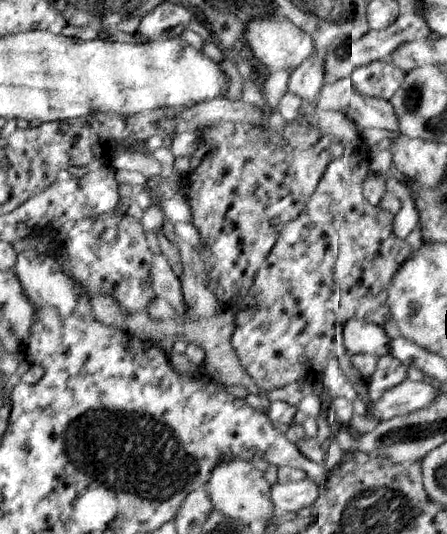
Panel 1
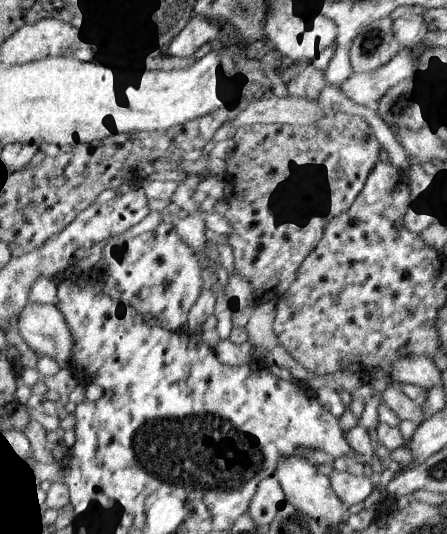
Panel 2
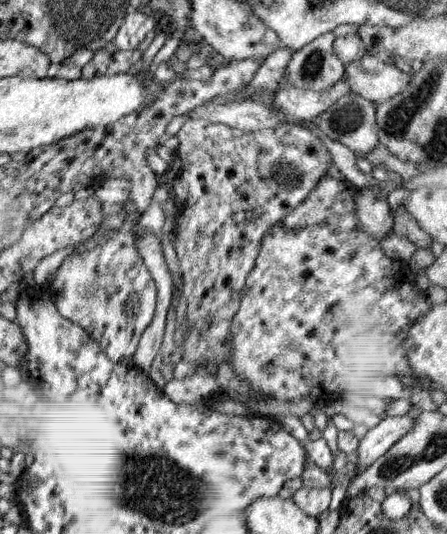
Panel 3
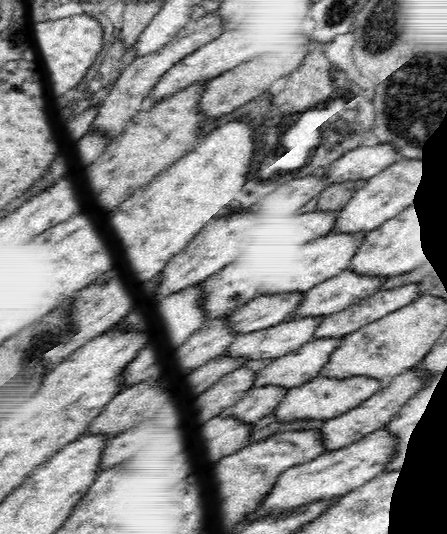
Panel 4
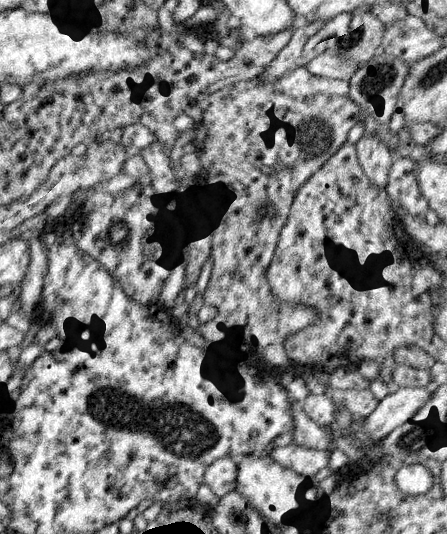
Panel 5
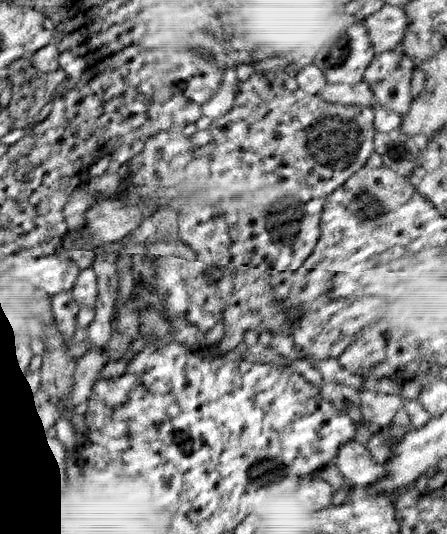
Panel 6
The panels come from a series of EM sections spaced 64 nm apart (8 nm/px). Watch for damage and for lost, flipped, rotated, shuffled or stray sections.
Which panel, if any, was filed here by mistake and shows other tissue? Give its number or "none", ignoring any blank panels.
4

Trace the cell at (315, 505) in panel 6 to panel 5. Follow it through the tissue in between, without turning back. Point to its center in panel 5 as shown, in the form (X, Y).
(219, 479)

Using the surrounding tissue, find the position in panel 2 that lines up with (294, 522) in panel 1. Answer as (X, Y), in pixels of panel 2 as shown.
(355, 518)

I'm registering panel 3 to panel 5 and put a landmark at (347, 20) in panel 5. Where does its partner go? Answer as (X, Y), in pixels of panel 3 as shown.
(327, 39)

